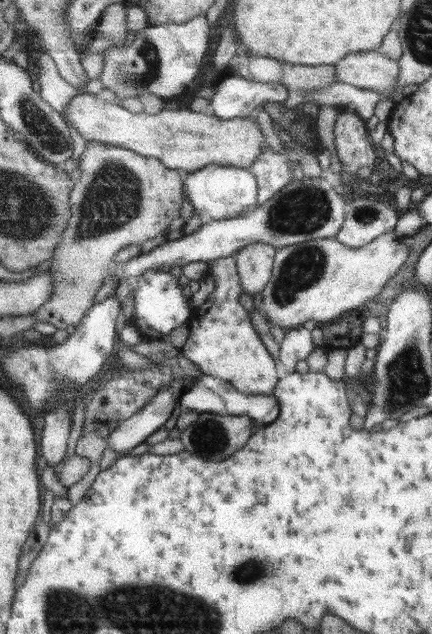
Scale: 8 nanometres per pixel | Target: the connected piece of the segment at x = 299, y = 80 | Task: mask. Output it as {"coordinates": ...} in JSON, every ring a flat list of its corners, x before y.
{"coordinates":[[282,62,282,77,278,81,287,90,287,99,282,103,287,108,303,106,307,90,322,88,337,82,332,65,304,66]]}

